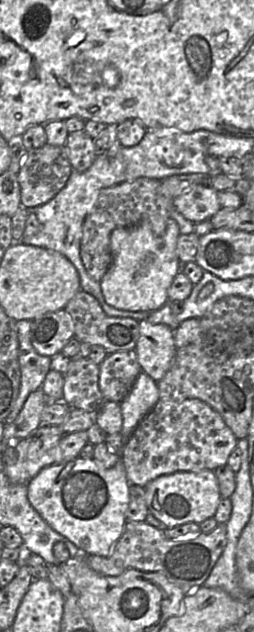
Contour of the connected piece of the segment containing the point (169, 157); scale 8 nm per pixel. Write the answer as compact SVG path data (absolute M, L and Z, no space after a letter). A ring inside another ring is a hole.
M155 127L147 129L141 141L131 147L121 146L114 157L105 154L97 156L92 165L84 172L72 169L65 186L48 202L38 207L26 209L28 213L34 213L41 223L40 231L19 241L26 245L32 245L50 249L63 254L76 268L82 291L94 296L100 303L104 312L111 317L128 317L141 321L147 319L153 311L127 311L110 306L104 299L100 282L94 280L87 273L80 257L80 244L83 232L84 220L96 203L101 190L146 177L162 180L166 177L182 174L209 174L209 167L205 162L207 156L231 156L238 158L233 151L218 150L211 146L209 140L197 138L195 140L172 140L170 134L184 133L173 127Z

